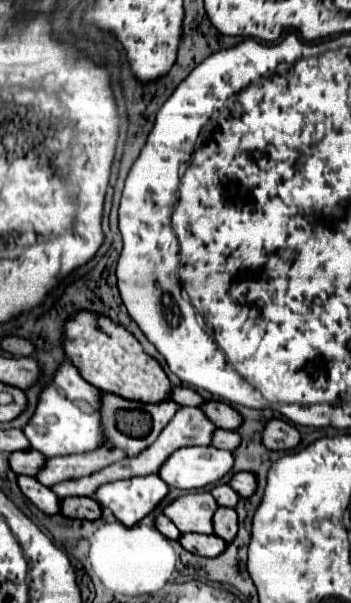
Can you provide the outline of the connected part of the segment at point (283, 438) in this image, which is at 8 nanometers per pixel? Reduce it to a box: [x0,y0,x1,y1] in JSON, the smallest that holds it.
[262,419,300,451]

